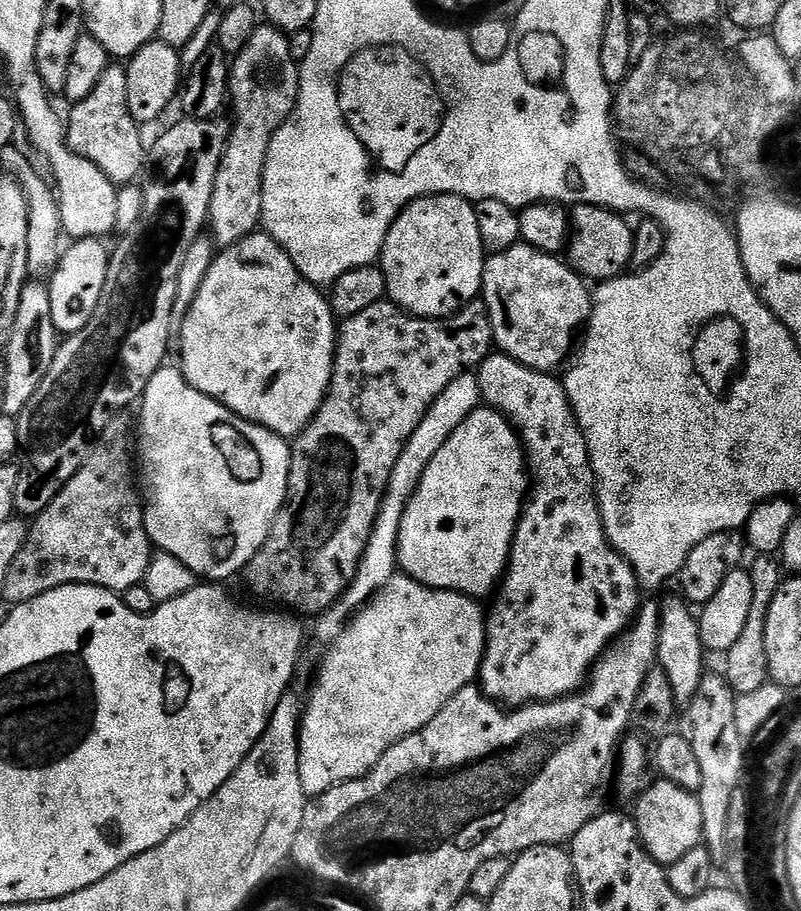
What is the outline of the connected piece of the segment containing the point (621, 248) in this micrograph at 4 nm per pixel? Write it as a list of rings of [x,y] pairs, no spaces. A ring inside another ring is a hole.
[[[578,204],[570,212],[570,231],[566,245],[566,260],[573,272],[576,272],[585,281],[603,282],[614,280],[629,271],[634,250],[633,225],[627,224],[625,217],[619,212],[612,212],[609,208],[599,208],[596,204]]]

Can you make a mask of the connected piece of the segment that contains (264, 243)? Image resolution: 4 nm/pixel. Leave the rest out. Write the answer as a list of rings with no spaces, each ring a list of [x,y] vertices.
[[[257,230],[251,232],[246,238],[242,238],[242,242],[215,253],[215,260],[209,266],[209,272],[206,274],[201,289],[198,290],[197,297],[194,298],[181,326],[178,337],[181,360],[179,363],[182,365],[182,371],[185,378],[188,379],[188,384],[194,386],[194,390],[214,398],[219,404],[232,411],[235,416],[241,416],[243,420],[248,420],[252,424],[260,424],[263,428],[268,428],[279,436],[295,438],[312,421],[328,392],[328,387],[332,381],[334,358],[336,357],[337,335],[338,320],[332,314],[332,308],[328,305],[325,293],[317,285],[311,284],[296,269],[294,262],[286,254],[286,250],[282,250],[282,246],[278,246],[278,242],[274,242],[267,232]]]

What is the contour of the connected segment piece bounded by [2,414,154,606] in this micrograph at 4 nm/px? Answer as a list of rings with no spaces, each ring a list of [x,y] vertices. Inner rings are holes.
[[[121,414],[112,419],[102,430],[86,462],[66,482],[64,489],[31,521],[28,540],[18,550],[18,558],[6,574],[6,586],[2,596],[8,606],[25,604],[58,586],[85,584],[98,586],[108,592],[123,594],[134,586],[144,583],[146,570],[154,555],[154,545],[144,529],[144,505],[142,492],[138,487],[138,476],[134,471],[134,440],[128,437],[127,415]]]

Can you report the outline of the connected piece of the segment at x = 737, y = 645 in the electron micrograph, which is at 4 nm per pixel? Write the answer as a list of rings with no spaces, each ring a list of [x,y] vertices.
[[[760,554],[755,559],[750,565],[754,584],[754,602],[750,602],[750,618],[746,618],[746,626],[738,637],[738,642],[734,642],[734,646],[730,646],[730,650],[723,657],[722,675],[737,696],[754,694],[754,690],[762,690],[762,686],[770,680],[766,662],[766,614],[770,610],[770,602],[774,602],[774,594],[778,594],[780,589],[782,568],[771,555]]]

